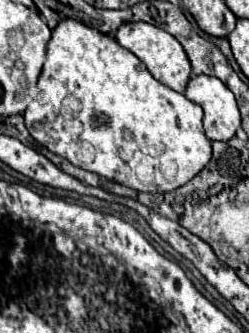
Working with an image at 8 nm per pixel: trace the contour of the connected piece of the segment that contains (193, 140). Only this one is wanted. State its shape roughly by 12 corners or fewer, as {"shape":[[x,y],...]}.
{"shape":[[64,18],[24,112],[82,170],[172,192],[212,158],[202,108]]}

